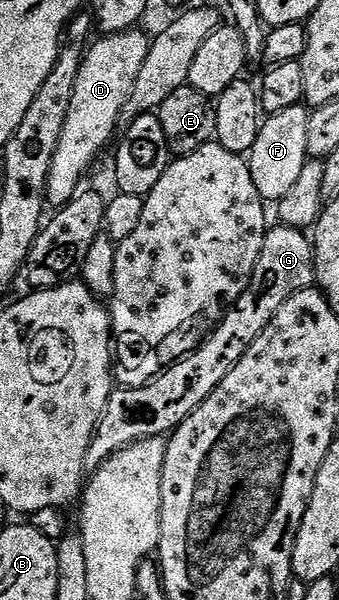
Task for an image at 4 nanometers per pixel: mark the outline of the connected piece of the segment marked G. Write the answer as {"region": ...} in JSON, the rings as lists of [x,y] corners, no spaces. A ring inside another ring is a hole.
{"region":[[[274,226],[274,230],[272,227],[265,231],[263,248],[259,252],[259,260],[255,260],[247,288],[226,310],[208,338],[192,354],[186,354],[181,361],[162,370],[146,386],[114,389],[107,400],[107,408],[103,408],[103,416],[99,416],[99,424],[95,424],[91,444],[87,444],[86,463],[102,466],[112,454],[132,446],[134,442],[172,434],[183,420],[187,420],[187,416],[191,416],[191,412],[199,408],[199,404],[203,404],[203,400],[207,400],[207,396],[211,396],[211,392],[215,392],[215,388],[219,388],[219,384],[223,384],[223,376],[243,360],[247,348],[251,348],[251,344],[255,344],[255,336],[271,324],[275,312],[279,312],[295,292],[314,285],[317,273],[313,267],[310,235],[290,226]]]}

